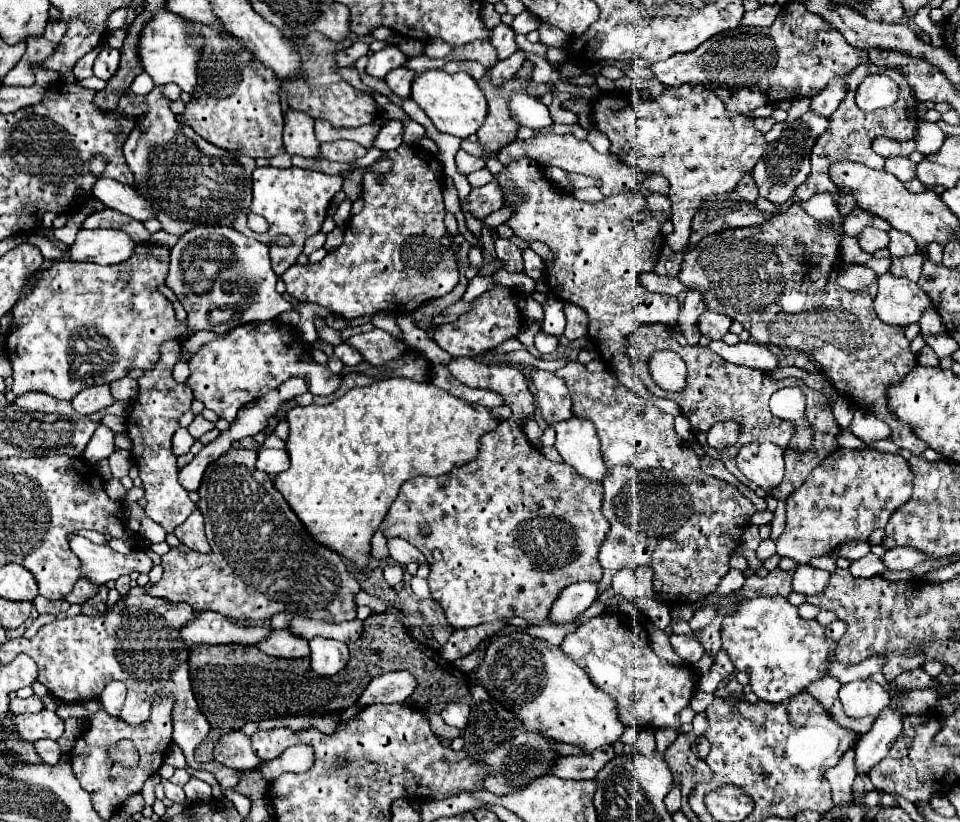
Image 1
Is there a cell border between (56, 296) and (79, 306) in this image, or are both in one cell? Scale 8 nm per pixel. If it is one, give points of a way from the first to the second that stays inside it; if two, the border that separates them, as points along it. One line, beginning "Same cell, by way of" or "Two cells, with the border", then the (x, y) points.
Same cell, by way of (66, 303)

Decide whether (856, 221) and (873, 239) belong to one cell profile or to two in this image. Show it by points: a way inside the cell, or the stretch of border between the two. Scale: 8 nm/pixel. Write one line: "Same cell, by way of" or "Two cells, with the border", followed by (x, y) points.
Two cells, with the border (857, 238), (857, 236), (860, 234), (860, 231), (862, 231), (864, 227), (869, 226), (876, 227), (876, 229), (881, 229), (882, 231), (888, 232)

